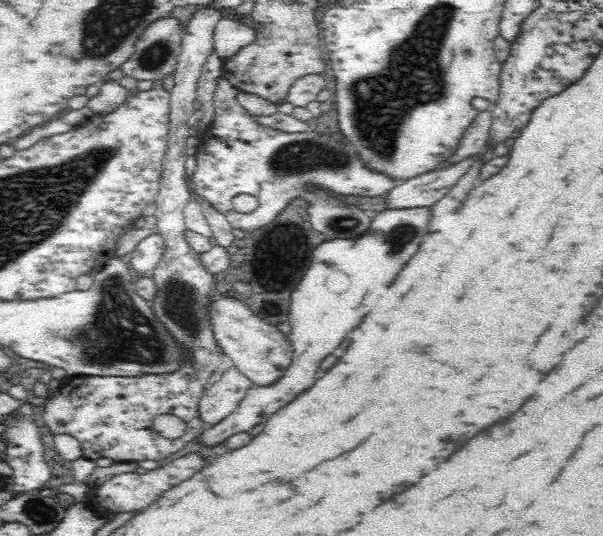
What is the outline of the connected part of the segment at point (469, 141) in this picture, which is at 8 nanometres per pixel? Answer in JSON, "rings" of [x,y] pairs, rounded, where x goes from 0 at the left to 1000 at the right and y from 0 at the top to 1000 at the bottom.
{"rings":[[[798,207],[769,248],[758,259],[755,276],[745,291],[735,297],[736,308],[760,304],[779,291],[789,291],[791,285],[799,285],[808,261],[808,244],[811,235],[811,215],[808,207]]]}

